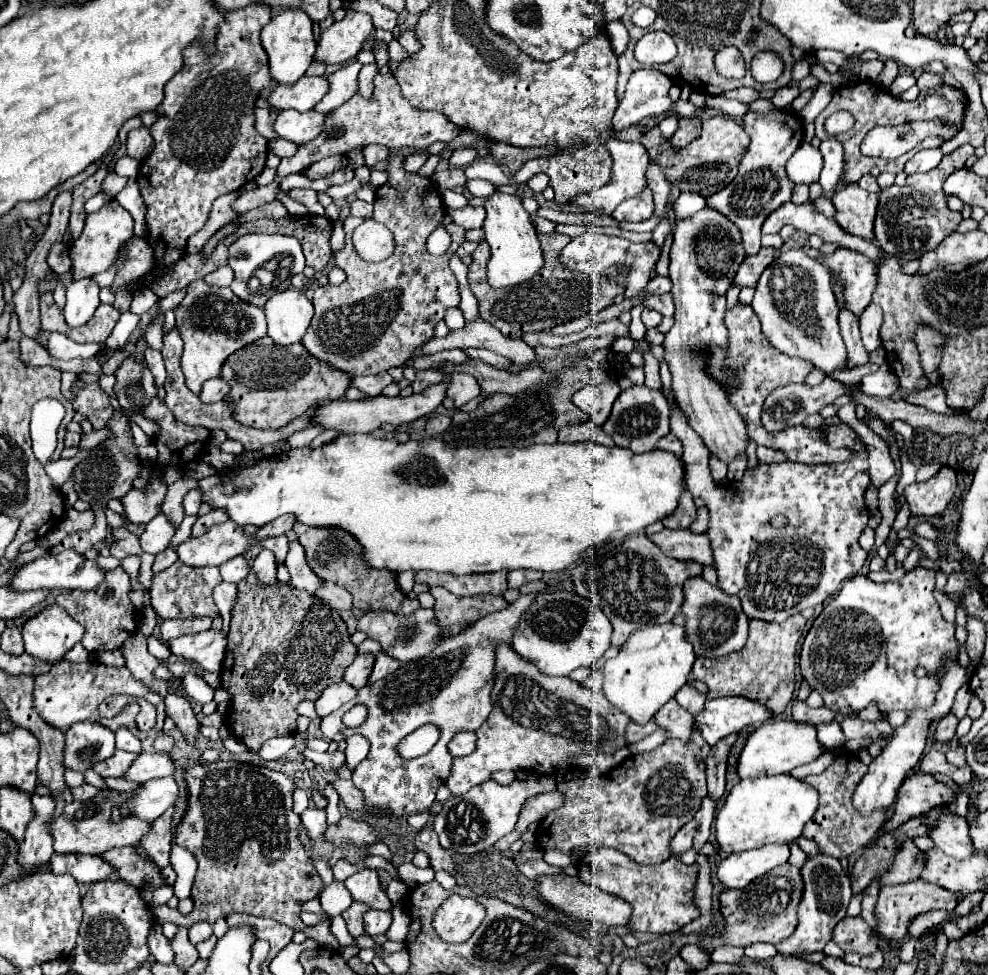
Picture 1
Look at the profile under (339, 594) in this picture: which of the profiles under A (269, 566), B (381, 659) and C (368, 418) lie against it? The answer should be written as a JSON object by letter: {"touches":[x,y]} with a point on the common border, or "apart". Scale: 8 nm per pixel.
{"A":"apart","B":"apart","C":"apart"}

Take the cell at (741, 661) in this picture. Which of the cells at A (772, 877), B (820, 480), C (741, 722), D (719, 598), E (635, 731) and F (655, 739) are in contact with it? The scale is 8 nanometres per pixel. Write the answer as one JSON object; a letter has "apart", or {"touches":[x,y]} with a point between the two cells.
{"A":"apart","B":{"touches":[777,622]},"C":{"touches":[747,698]},"D":{"touches":[731,651]},"E":"apart","F":"apart"}

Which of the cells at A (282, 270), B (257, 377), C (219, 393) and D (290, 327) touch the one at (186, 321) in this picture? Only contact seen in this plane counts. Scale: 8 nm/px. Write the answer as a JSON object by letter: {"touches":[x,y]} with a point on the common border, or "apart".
{"A":{"touches":[244,299]},"B":{"touches":[239,349]},"C":{"touches":[205,381]},"D":{"touches":[265,320]}}

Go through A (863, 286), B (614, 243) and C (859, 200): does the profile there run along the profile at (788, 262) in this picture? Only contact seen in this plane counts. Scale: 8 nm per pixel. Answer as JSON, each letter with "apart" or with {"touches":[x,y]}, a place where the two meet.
{"A":{"touches":[826,267]},"B":"apart","C":"apart"}

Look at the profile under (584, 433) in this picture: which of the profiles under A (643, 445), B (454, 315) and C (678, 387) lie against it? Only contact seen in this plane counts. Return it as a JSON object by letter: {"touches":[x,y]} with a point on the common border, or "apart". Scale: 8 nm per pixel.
{"A":{"touches":[607,434]},"B":"apart","C":"apart"}

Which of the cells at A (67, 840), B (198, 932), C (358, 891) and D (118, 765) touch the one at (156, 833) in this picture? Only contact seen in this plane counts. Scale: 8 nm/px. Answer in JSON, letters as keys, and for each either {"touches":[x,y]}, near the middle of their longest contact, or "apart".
{"A":{"touches":[146,833]},"B":"apart","C":"apart","D":"apart"}

